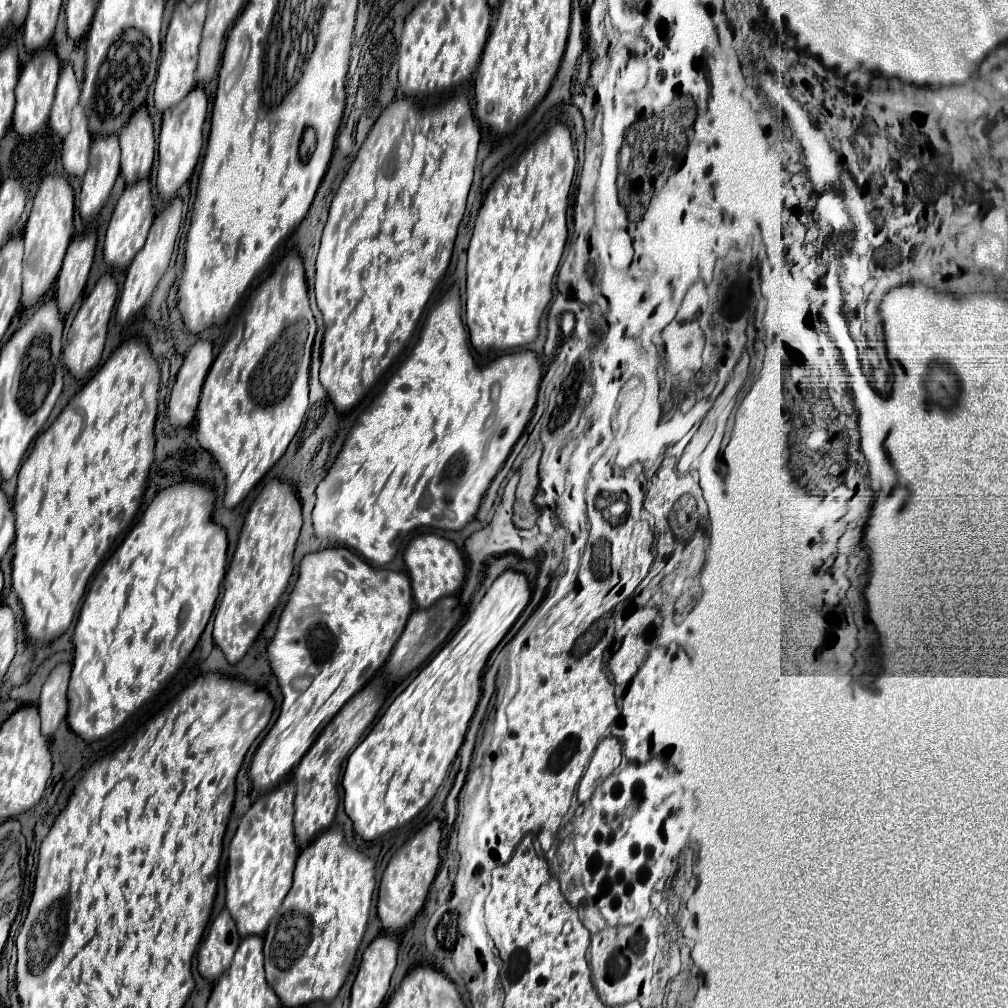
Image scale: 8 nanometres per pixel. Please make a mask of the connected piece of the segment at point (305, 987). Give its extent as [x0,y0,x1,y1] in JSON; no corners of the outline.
[265,825,375,1007]

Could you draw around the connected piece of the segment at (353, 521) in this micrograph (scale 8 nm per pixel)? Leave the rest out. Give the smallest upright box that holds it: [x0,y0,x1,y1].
[313,287,541,565]

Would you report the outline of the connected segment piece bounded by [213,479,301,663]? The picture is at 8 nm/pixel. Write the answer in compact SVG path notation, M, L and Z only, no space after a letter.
M271 479L253 501L223 581L223 599L215 615L213 639L229 663L237 663L253 645L263 625L279 605L293 573L293 553L301 531L301 503L291 483Z

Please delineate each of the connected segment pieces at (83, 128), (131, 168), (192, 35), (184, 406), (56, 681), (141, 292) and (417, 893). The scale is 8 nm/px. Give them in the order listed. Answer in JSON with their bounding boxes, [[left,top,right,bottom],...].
[[61,105,91,179],[119,105,155,183],[155,1,205,113],[167,339,213,427],[39,663,71,737],[115,197,181,325],[377,821,441,929]]

